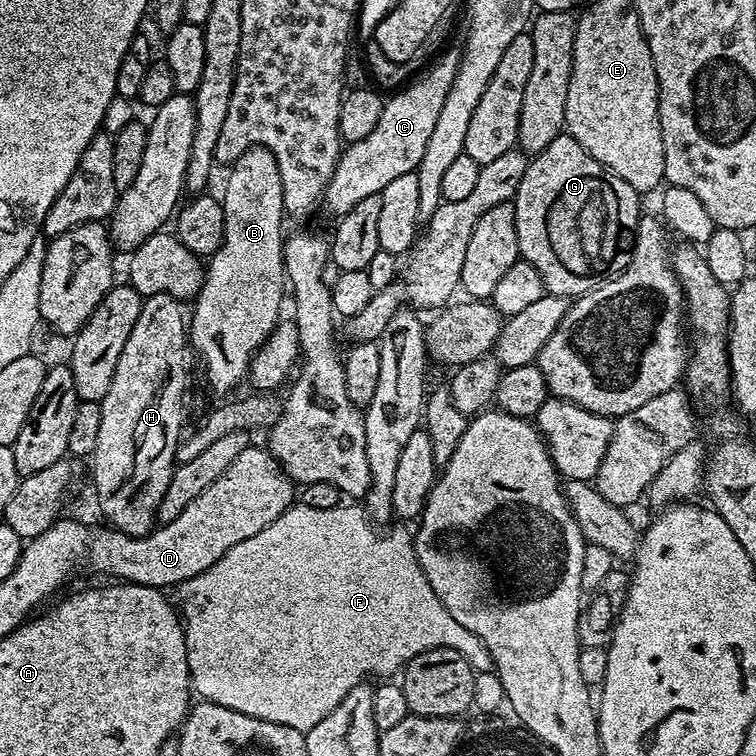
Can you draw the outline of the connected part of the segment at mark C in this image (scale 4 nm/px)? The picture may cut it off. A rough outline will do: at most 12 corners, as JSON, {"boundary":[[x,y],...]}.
{"boundary":[[460,58],[384,100],[341,151],[322,201],[346,215],[422,162]]}

